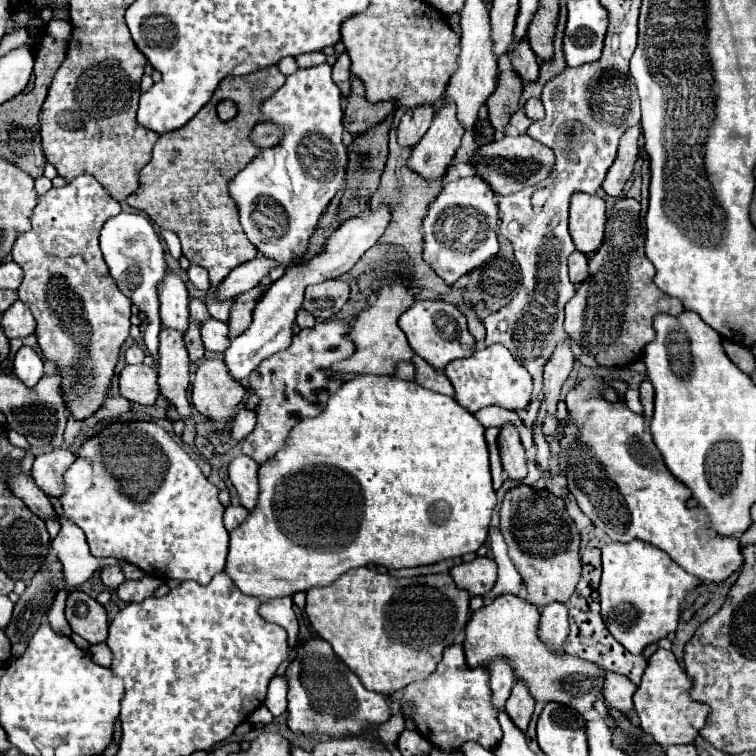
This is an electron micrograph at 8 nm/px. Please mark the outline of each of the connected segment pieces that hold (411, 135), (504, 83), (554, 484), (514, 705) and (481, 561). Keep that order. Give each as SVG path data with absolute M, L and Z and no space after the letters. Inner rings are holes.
M423 105L415 111L407 111L397 127L397 143L401 147L415 147L421 141L421 137L427 133L433 115L435 113L431 105Z
M501 73L497 89L487 99L489 121L495 131L505 131L511 115L519 109L519 97L523 91L523 81L517 73Z
M541 471L541 475L543 475L545 483L547 483L547 489L549 489L553 495L557 495L557 497L567 497L567 495L569 495L569 491L567 491L567 479L565 479L563 475L543 473L543 471Z
M517 681L515 687L513 687L513 691L511 691L511 697L507 699L505 711L507 711L509 719L515 723L515 727L521 729L523 733L527 731L527 725L531 721L533 707L535 707L535 699L531 699L527 687Z
M477 557L469 563L455 565L451 575L459 589L469 591L471 595L485 595L497 581L497 565L489 557Z

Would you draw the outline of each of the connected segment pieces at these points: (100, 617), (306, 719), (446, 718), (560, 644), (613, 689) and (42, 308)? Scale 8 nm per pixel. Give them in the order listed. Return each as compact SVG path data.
M71 591L67 597L65 617L73 629L73 633L81 635L91 645L103 643L107 639L107 611L93 597Z
M309 637L297 647L295 659L287 667L289 707L287 725L297 735L329 735L331 739L343 739L349 735L361 735L365 721L377 729L391 717L389 695L375 693L363 687L359 677L333 653L331 645L321 637Z
M461 645L447 647L437 671L427 679L407 685L401 703L415 705L413 721L417 731L443 751L457 751L467 741L477 741L485 749L493 749L501 741L501 727L491 705L489 673L483 667L469 669Z
M551 603L543 609L539 619L539 637L557 655L565 653L565 643L569 635L567 607L563 603Z
M603 671L603 697L605 697L605 703L613 709L619 709L623 713L629 715L629 711L633 709L633 693L635 693L635 685L623 677L623 675L617 675L617 673L611 673L611 671Z
M79 175L77 179L69 181L61 189L49 189L45 195L39 197L37 207L33 209L31 223L33 229L23 233L13 243L11 257L17 265L21 265L25 277L17 291L19 301L23 301L35 321L35 337L43 351L43 359L51 363L61 375L61 395L65 401L67 411L73 419L83 421L99 411L107 399L107 391L111 387L111 379L115 375L115 365L119 361L121 345L129 337L131 329L131 299L125 297L115 279L109 275L109 269L103 261L99 249L99 233L107 219L115 217L121 211L119 201L115 201L91 175Z

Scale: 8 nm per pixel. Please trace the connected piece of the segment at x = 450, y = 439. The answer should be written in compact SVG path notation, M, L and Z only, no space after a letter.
M357 375L349 381L345 381L327 401L321 415L313 419L301 419L289 433L287 445L279 449L269 461L265 461L259 467L259 501L255 511L249 513L247 521L239 525L235 531L231 531L231 543L229 543L229 555L227 555L227 567L225 573L231 577L231 581L239 587L241 593L251 597L275 599L275 597L287 597L297 591L309 591L313 587L325 587L331 585L339 575L343 575L349 569L363 567L363 565L383 565L387 569L403 569L403 567L419 567L419 565L431 565L437 561L463 557L465 553L475 553L487 539L489 525L491 525L491 513L495 507L495 491L491 487L491 471L489 471L489 453L485 443L485 427L475 419L473 413L469 413L465 407L461 407L453 397L439 395L435 391L429 391L415 381L403 381L393 375Z

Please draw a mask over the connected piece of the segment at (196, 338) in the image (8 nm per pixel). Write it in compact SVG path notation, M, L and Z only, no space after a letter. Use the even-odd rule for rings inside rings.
M191 321L191 325L189 325L189 329L187 329L183 339L185 339L185 347L189 351L191 363L197 363L199 359L203 359L205 347L203 347L203 341L201 341L201 327L199 327L199 323Z

